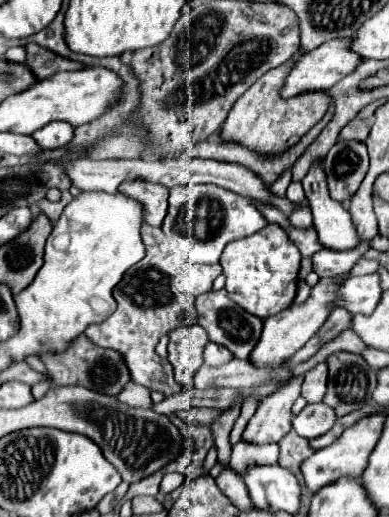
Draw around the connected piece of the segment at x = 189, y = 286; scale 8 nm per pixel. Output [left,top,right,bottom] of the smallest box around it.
[85,224,223,396]

